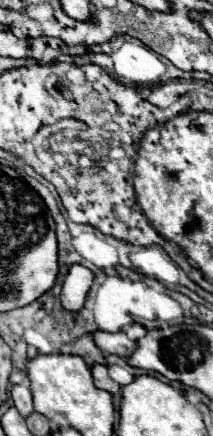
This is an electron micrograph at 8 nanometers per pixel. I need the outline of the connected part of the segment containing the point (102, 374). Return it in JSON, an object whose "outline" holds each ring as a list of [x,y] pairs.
{"outline":[[[92,365],[92,377],[94,377],[94,385],[98,389],[104,389],[104,391],[108,391],[112,395],[116,395],[120,391],[120,385],[110,379],[106,365]]]}

